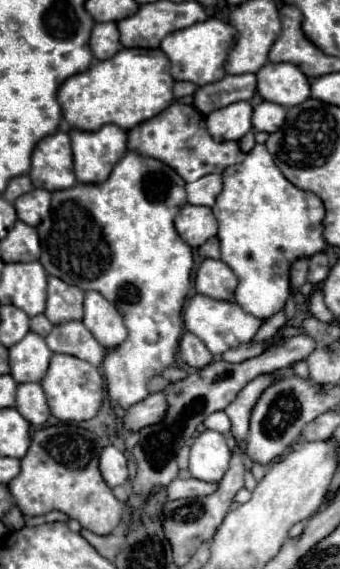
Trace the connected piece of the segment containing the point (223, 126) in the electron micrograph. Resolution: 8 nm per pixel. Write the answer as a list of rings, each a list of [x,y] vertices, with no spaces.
[[[236,101],[212,111],[206,117],[206,125],[216,141],[240,141],[252,129],[250,119],[252,105],[248,101]]]

